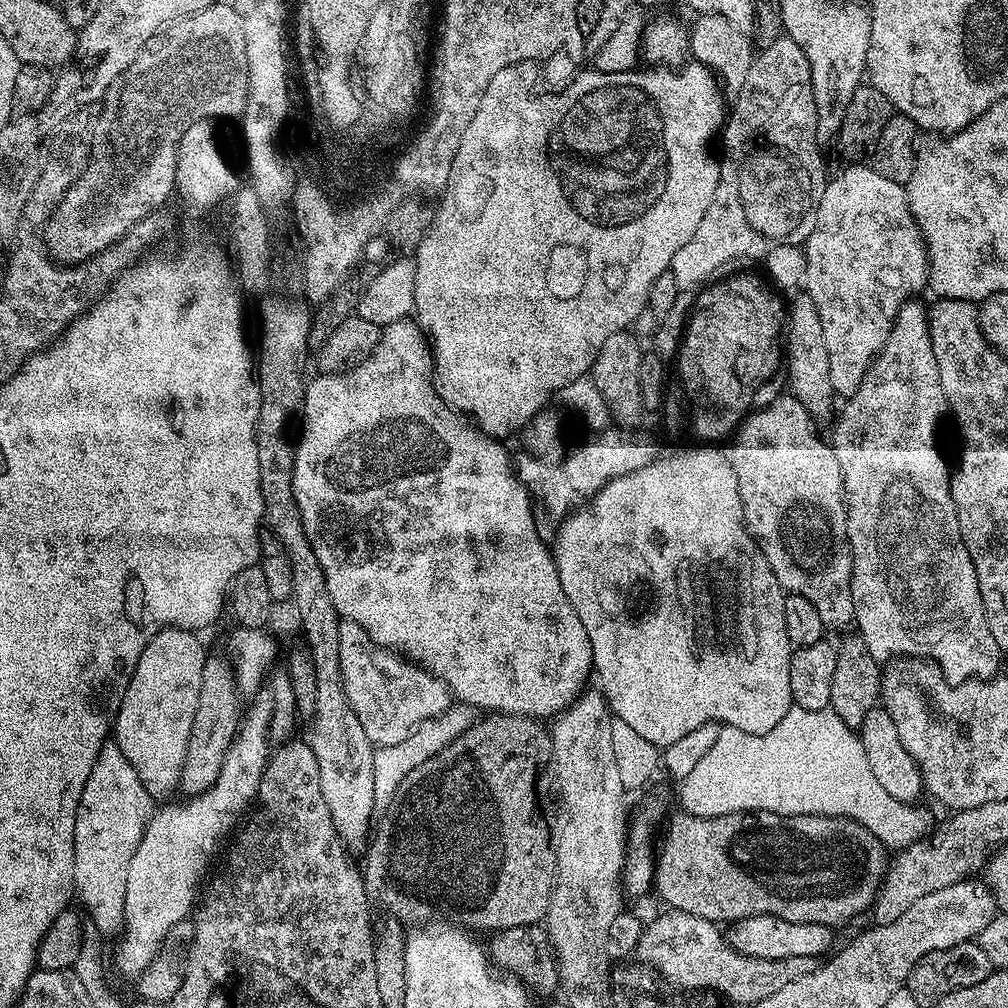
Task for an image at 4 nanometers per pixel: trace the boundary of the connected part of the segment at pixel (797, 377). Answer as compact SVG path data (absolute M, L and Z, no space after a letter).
M796 294L792 300L792 305L786 308L786 340L788 336L788 352L786 348L786 368L788 364L788 380L792 383L790 388L791 395L798 398L798 402L802 402L802 406L806 406L806 410L810 414L810 418L814 422L820 420L831 421L834 416L834 408L832 412L832 400L834 401L834 393L830 386L830 357L826 355L826 341L822 335L822 318L818 318L818 306L814 306L814 298L810 298L806 294Z

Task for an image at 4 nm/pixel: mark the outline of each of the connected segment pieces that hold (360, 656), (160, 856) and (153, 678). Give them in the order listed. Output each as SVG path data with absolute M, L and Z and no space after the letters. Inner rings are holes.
M341 619L338 639L338 658L342 666L346 698L350 706L354 706L354 714L358 714L362 730L368 728L366 738L370 738L373 746L397 743L401 737L410 735L418 722L430 719L428 708L436 708L432 710L441 713L453 703L454 697L448 687L419 664L413 664L399 654L395 660L388 660L388 664L372 660L372 653L378 650L377 645L360 629L358 622ZM356 644L368 646L364 648L364 652L360 652ZM380 668L388 668L388 676L380 676ZM400 708L404 708L404 716L396 716Z
M264 698L255 702L254 707L243 715L240 730L232 739L230 750L226 750L222 770L214 782L205 792L185 799L185 804L168 804L165 808L157 807L148 820L146 830L142 834L142 842L138 842L138 850L134 850L134 858L130 858L130 874L126 874L126 906L124 907L124 927L119 937L120 945L116 948L116 968L124 976L137 978L142 975L153 959L161 951L174 926L189 919L194 905L198 900L198 889L205 879L204 871L220 844L220 839L233 831L232 823L241 819L240 811L255 801L256 791L264 768L268 764L270 747L270 725L272 723L271 699Z
M163 628L142 650L138 666L130 678L130 686L122 698L120 708L114 721L114 743L120 747L122 754L138 770L138 778L154 798L168 796L180 788L182 762L186 762L186 746L190 742L190 730L194 727L194 710L198 710L198 690L202 690L202 666L206 651L200 645L195 631L186 628Z

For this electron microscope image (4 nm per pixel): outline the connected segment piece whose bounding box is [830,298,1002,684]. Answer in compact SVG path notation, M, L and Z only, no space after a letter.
M913 298L900 307L886 342L881 346L875 362L868 367L862 386L858 386L856 393L843 401L844 409L841 412L839 409L831 425L833 428L830 443L838 458L838 466L842 466L844 505L848 511L848 541L852 551L852 593L856 611L854 628L866 642L870 658L878 662L891 662L897 658L919 658L935 664L943 676L953 684L963 684L965 680L990 680L999 673L996 671L1000 668L1002 653L998 642L994 642L994 634L990 634L990 626L986 622L982 606L982 594L978 590L978 574L974 570L970 550L966 550L966 542L962 538L958 510L954 510L950 460L944 457L944 452L940 449L940 419L943 416L945 419L946 416L944 391L938 378L938 362L934 359L934 348L930 346L928 308L920 305L920 302L919 299Z

